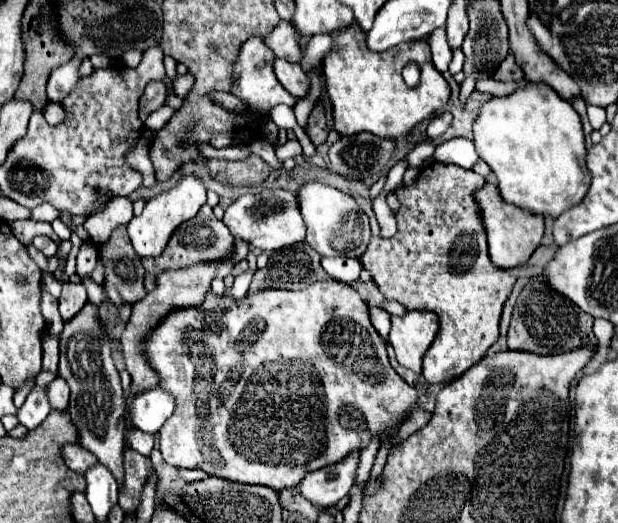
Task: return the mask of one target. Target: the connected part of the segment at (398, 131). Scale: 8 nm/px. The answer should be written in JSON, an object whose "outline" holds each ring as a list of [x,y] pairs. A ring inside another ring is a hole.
{"outline":[[[357,25],[347,27],[335,35],[335,49],[323,59],[323,73],[327,79],[327,95],[333,105],[333,123],[339,135],[355,135],[361,131],[377,137],[399,139],[407,137],[415,125],[433,119],[449,101],[449,83],[435,69],[429,45],[423,41],[397,45],[385,53],[373,53],[365,45],[363,31]],[[401,53],[409,55],[409,63],[421,67],[421,81],[417,87],[407,87],[401,79]]]}

